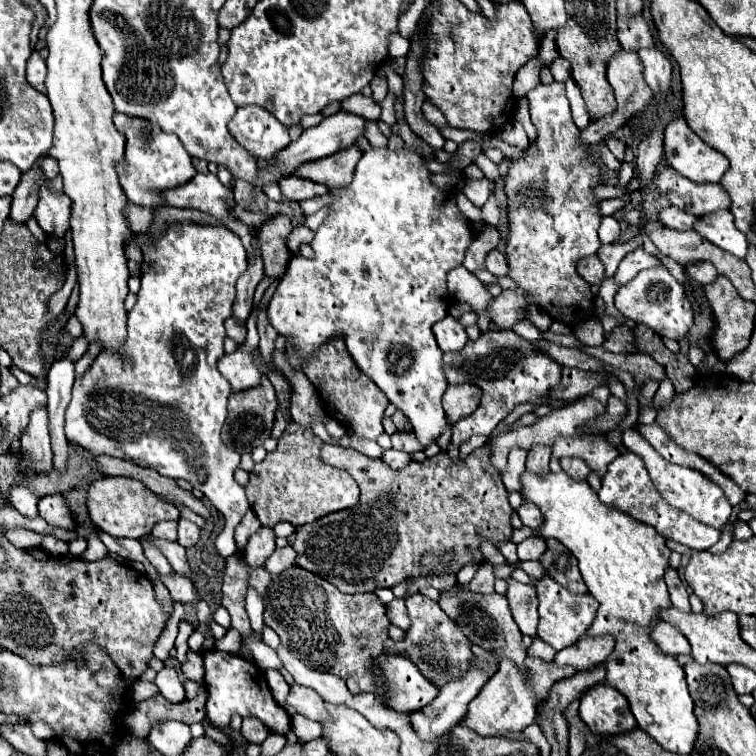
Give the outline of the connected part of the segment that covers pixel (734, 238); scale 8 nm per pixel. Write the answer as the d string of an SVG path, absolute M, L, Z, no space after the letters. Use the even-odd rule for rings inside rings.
M724 209L724 211L716 211L716 213L708 213L704 217L700 217L694 223L694 229L708 239L710 243L718 245L720 249L736 255L738 259L746 259L748 253L748 239L746 235L734 225L734 215Z

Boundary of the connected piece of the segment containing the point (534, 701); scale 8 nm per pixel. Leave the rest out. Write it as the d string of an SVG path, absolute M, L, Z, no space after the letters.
M526 655L522 665L518 665L510 659L502 659L498 673L470 701L468 713L462 723L480 735L502 735L506 731L520 731L536 721L536 715L538 715L536 707L540 701L546 699L548 689L556 681L560 681L564 677L572 677L574 673L576 673L574 667L564 667L554 661L546 661L546 659L532 657L532 655Z

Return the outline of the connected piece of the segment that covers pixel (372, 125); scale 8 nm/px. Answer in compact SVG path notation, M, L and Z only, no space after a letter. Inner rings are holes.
M366 121L366 139L370 141L370 145L386 145L386 137L382 135L382 131L378 129L376 121Z

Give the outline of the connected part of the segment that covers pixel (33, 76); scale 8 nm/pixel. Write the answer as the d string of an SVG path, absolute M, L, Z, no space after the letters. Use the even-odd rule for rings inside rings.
M34 51L32 57L30 57L30 61L28 61L28 69L26 69L26 79L28 79L28 83L30 83L34 89L42 91L42 89L44 89L44 81L46 81L46 73L48 73L46 61L40 57L38 51Z

